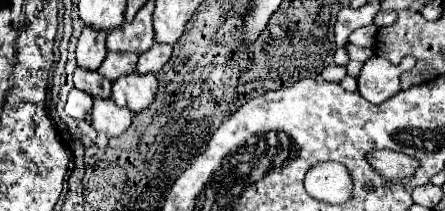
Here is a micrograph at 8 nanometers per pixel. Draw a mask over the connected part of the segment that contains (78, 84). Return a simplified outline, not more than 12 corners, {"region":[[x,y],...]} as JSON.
{"region":[[74,72],[74,88],[92,98],[110,98],[112,84],[98,72]]}

